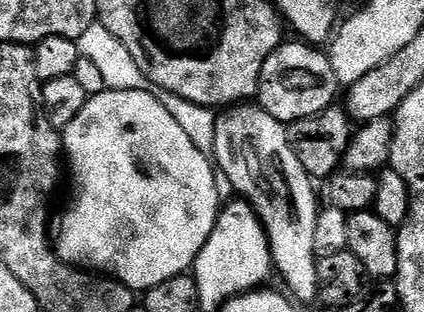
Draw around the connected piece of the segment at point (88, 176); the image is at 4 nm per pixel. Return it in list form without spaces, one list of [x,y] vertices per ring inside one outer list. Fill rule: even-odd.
[[[129,86],[124,92],[96,92],[85,102],[81,114],[77,114],[77,118],[73,118],[73,122],[69,122],[69,126],[62,129],[61,148],[65,153],[66,163],[67,160],[71,163],[71,172],[79,183],[79,197],[76,198],[75,205],[64,214],[63,221],[59,224],[59,241],[56,239],[53,244],[55,255],[63,263],[80,270],[94,270],[96,273],[106,274],[139,294],[146,293],[147,289],[153,286],[161,286],[161,282],[169,278],[184,275],[194,265],[197,254],[205,246],[221,211],[219,184],[215,181],[217,168],[212,157],[193,146],[193,138],[189,138],[189,134],[181,130],[177,118],[173,118],[173,114],[169,114],[158,95],[154,91],[151,92],[142,92],[135,86]]]

